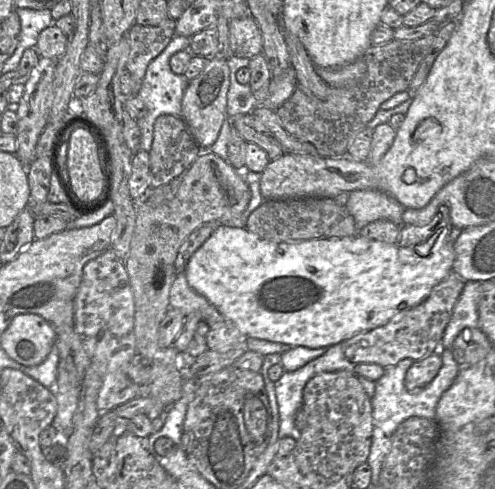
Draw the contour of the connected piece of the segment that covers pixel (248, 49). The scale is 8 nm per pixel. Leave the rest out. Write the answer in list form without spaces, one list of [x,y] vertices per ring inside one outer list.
[[[253,16],[230,21],[230,47],[234,56],[250,60],[263,52],[263,36]]]

